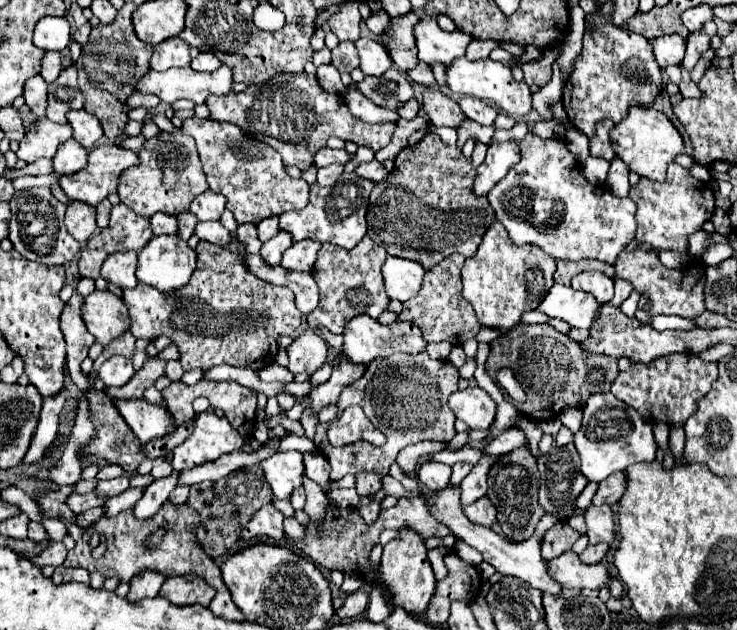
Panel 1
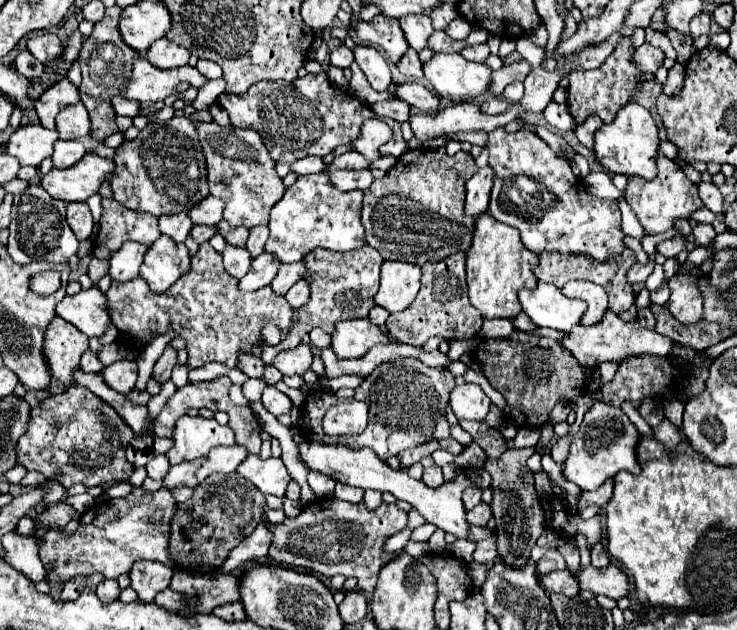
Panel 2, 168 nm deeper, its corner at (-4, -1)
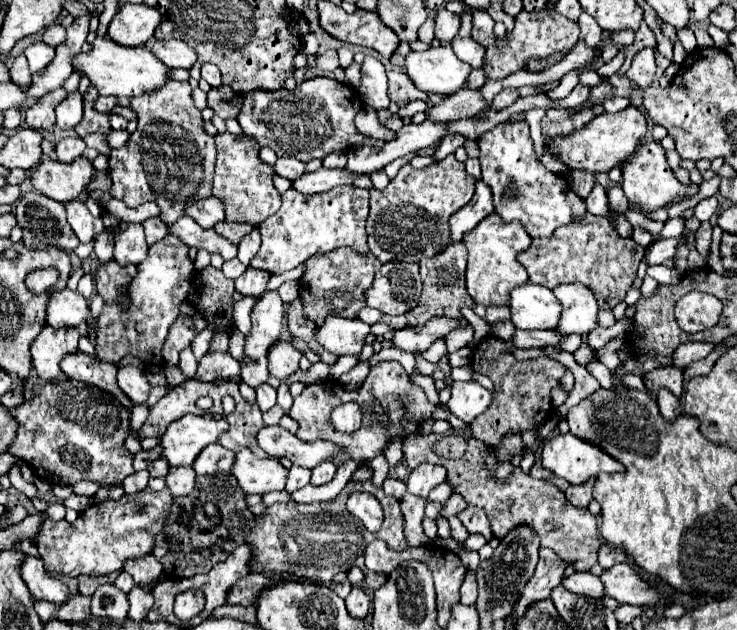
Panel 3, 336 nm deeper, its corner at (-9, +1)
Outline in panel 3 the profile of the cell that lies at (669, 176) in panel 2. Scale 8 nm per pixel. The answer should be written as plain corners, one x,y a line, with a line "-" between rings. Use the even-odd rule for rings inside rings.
644,142
638,152
632,156
632,160
628,160
622,168
622,190
628,198
630,204
638,206
642,212
654,212
658,208
664,208
668,204
672,204
676,198
692,198
700,192
698,184
682,184
672,168
668,166
666,160
666,150
660,146
660,142

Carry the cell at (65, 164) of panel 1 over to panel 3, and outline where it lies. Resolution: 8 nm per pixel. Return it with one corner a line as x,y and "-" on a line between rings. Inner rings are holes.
64,138
56,142
56,154
60,162
74,162
78,156
82,156
86,144
82,138

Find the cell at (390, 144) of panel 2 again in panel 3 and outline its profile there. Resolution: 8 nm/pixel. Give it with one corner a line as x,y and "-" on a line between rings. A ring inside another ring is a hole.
316,76
304,80
294,90
256,90
244,94
244,104
238,114
238,122
246,136
256,138
262,146
272,148
278,156
292,156
302,162
314,158
326,158
330,152
344,152
356,144
382,148
385,143
358,132
354,116
362,110
364,102
350,86
328,78

